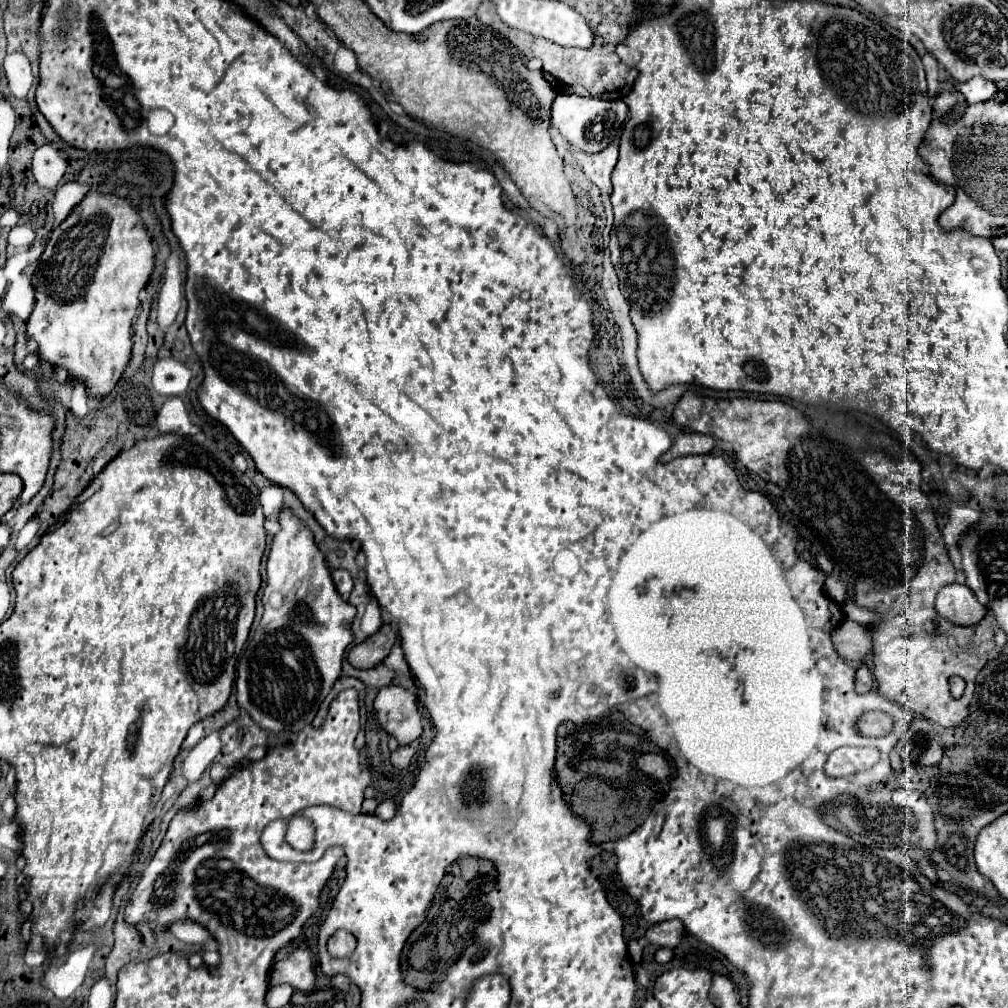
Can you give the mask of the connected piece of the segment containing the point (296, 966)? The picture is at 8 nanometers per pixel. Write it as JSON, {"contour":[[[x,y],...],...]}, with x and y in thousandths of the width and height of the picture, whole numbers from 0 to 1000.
{"contour":[[[305,940],[293,942],[285,952],[275,954],[267,970],[269,978],[287,976],[297,984],[309,984],[313,980],[313,964],[309,956],[309,944]]]}

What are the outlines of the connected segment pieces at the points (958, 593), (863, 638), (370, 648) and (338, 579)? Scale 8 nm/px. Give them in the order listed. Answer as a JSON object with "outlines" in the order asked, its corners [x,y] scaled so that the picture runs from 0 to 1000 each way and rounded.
{"outlines":[[[[957,579],[938,581],[928,595],[928,605],[945,617],[951,619],[969,619],[977,611],[977,601],[969,597],[963,583]]],[[[838,615],[832,623],[828,623],[828,627],[824,627],[824,633],[830,649],[838,655],[856,657],[860,655],[866,643],[862,625],[846,615]]],[[[380,619],[376,627],[372,627],[362,637],[348,643],[346,657],[352,663],[370,663],[384,653],[392,637],[394,637],[394,627],[386,619]]],[[[330,565],[330,577],[338,591],[346,591],[346,587],[350,585],[350,573],[344,565]]]]}

